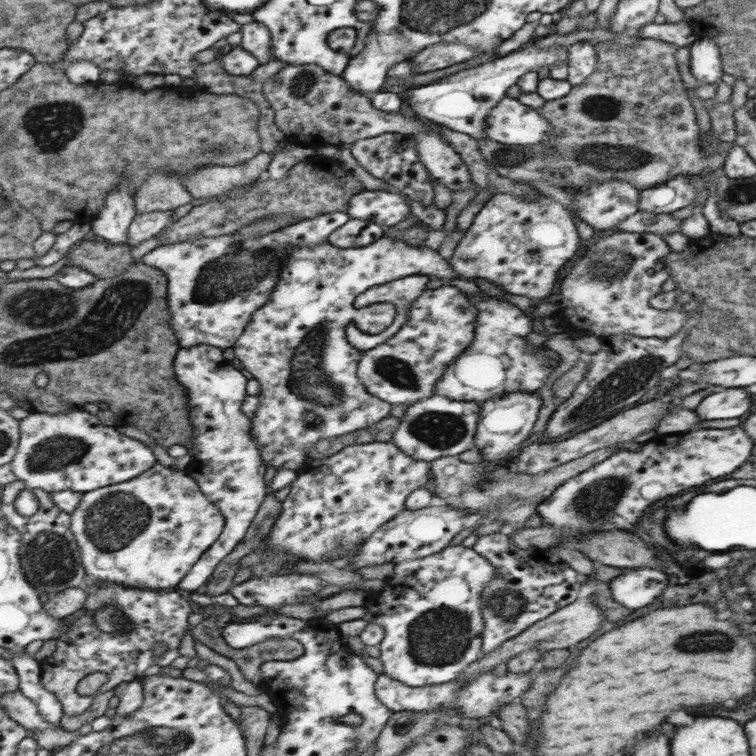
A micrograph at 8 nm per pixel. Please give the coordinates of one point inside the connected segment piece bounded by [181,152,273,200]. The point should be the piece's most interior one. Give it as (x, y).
(211, 180)

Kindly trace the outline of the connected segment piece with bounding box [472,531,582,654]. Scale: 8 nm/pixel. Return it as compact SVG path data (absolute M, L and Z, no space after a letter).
M505 531L479 537L472 548L496 567L496 578L484 588L480 598L484 610L485 630L481 636L484 654L577 599L582 578L578 571L556 555L545 555L533 548L520 548Z

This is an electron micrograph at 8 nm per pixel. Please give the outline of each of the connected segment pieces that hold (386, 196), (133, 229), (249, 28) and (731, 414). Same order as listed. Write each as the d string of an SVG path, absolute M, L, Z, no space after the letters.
M364 190L354 195L347 212L352 219L364 219L389 228L411 214L408 200L395 190Z
M174 209L137 214L128 226L128 238L125 244L134 246L152 236L158 236L168 224L173 224L172 218Z
M252 21L241 26L242 40L239 44L250 54L254 54L259 64L266 64L270 60L276 60L272 46L272 37L268 27L264 24Z
M728 387L718 390L716 394L710 394L700 402L696 408L698 415L704 420L726 420L726 418L738 418L746 414L754 398L752 393L747 392L744 387Z

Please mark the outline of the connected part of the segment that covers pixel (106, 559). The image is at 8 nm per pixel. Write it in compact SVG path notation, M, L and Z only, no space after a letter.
M159 462L146 473L139 475L137 478L132 478L130 481L114 484L113 486L108 486L98 491L84 493L84 502L82 502L76 512L72 513L72 516L73 531L77 536L78 542L81 544L84 564L90 575L98 579L112 581L118 585L124 585L125 587L136 587L153 591L165 591L166 588L172 588L173 590L175 587L178 587L180 580L190 572L192 566L200 560L200 556L218 540L218 536L220 536L225 525L224 515L222 515L217 505L212 504L208 500L208 497L200 491L199 485L193 480L189 470L175 471L173 468L166 467Z

